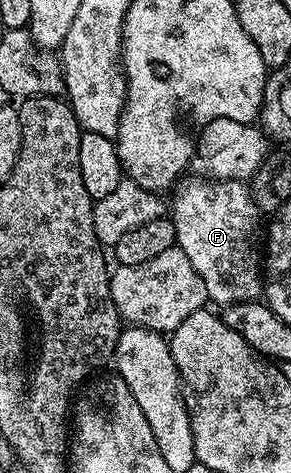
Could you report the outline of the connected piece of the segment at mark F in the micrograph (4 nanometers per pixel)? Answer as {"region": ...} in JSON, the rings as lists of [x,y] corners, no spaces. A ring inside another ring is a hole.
{"region":[[[186,176],[172,190],[171,220],[177,232],[176,248],[185,252],[199,279],[203,279],[206,298],[214,301],[214,306],[258,300],[263,293],[263,217],[248,184],[200,176]]]}

